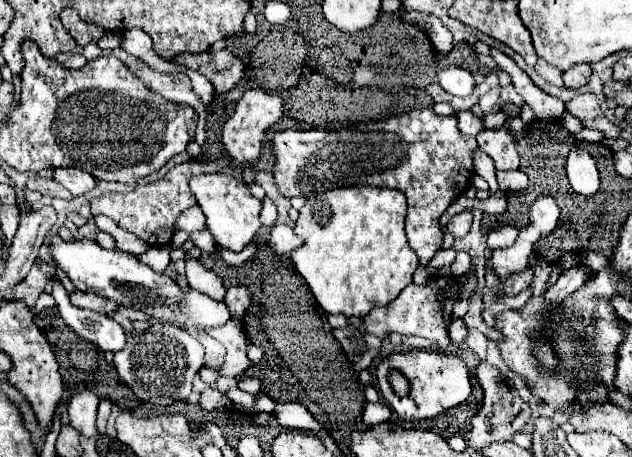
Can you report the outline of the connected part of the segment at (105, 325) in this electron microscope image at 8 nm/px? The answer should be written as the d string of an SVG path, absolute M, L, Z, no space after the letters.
M53 283L53 293L51 293L57 301L57 309L59 315L63 317L63 321L83 339L95 343L97 347L101 347L103 351L121 351L125 347L125 331L123 327L113 321L109 315L103 313L91 313L89 309L79 309L73 307L69 301L67 291L59 285Z

